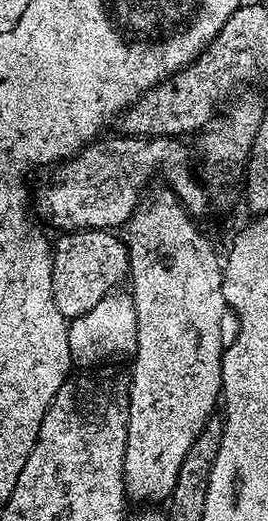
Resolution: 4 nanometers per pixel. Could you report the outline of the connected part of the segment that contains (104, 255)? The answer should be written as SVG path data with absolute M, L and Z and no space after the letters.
M87 228L85 232L70 232L61 235L60 241L55 241L52 249L52 293L54 294L54 302L58 306L58 310L66 318L81 316L90 310L94 310L94 306L98 302L102 302L102 298L107 296L117 286L125 283L126 277L129 275L128 266L128 245L123 239L116 237L117 233L112 230L103 228Z

